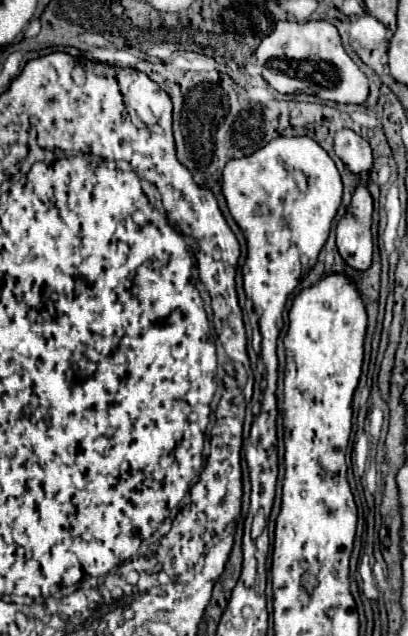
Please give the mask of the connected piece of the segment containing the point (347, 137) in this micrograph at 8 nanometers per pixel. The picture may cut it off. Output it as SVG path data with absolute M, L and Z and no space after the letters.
M341 128L335 134L335 154L345 162L345 166L363 176L363 182L357 190L367 190L367 178L369 178L369 170L373 166L373 156L371 156L371 148L369 142L365 138L361 138L359 134L355 134L349 128Z

